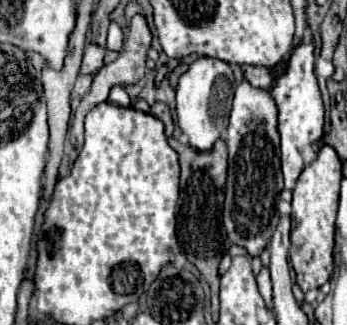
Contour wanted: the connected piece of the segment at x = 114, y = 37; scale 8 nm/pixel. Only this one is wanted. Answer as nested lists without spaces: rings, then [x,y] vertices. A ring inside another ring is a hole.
[[[111,22],[111,26],[109,26],[107,50],[113,50],[113,52],[121,52],[123,50],[123,32],[115,22]]]

